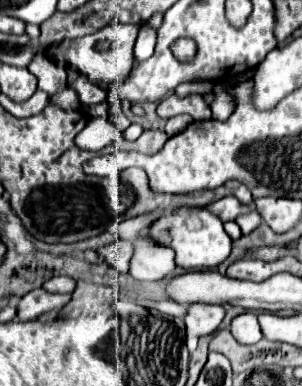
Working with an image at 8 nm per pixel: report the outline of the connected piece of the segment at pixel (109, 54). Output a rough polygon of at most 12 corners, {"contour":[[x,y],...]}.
{"contour":[[138,26],[106,28],[47,48],[90,82],[124,82]]}

